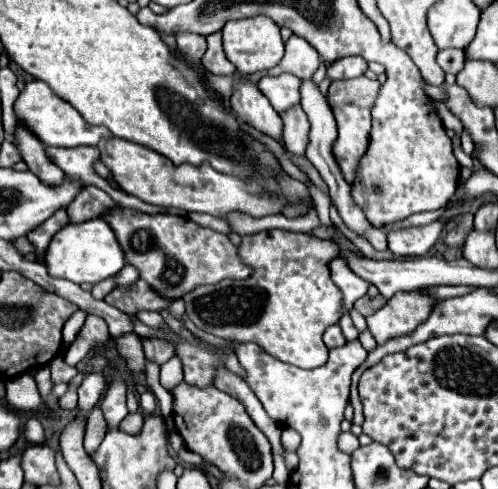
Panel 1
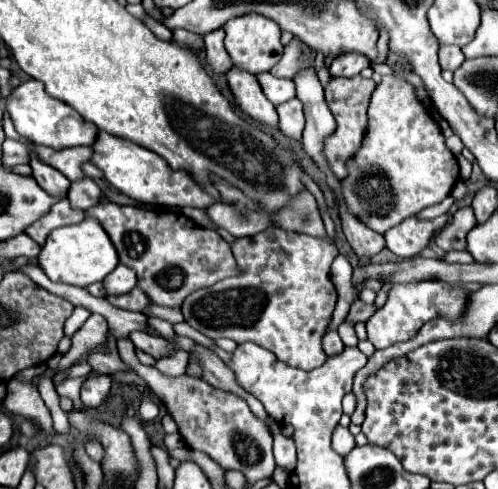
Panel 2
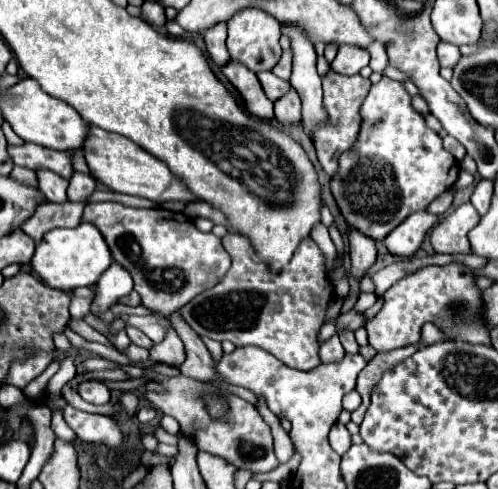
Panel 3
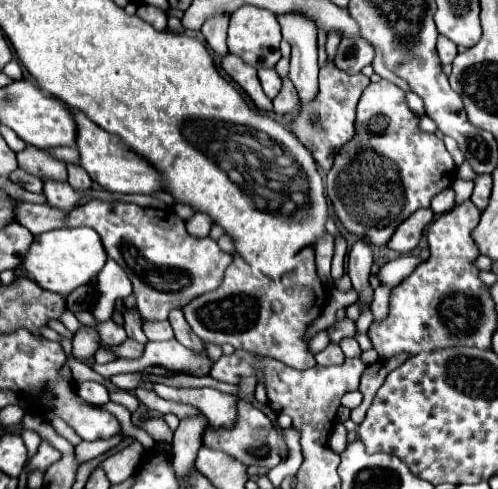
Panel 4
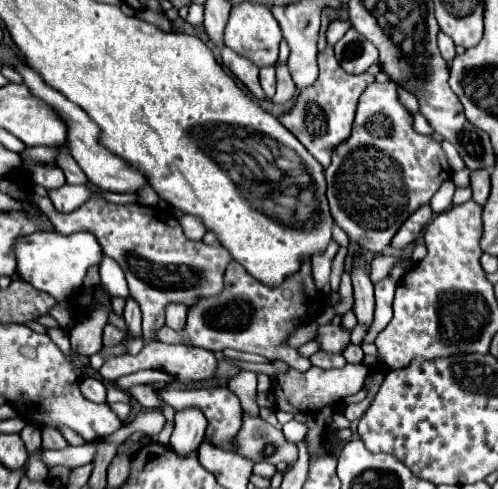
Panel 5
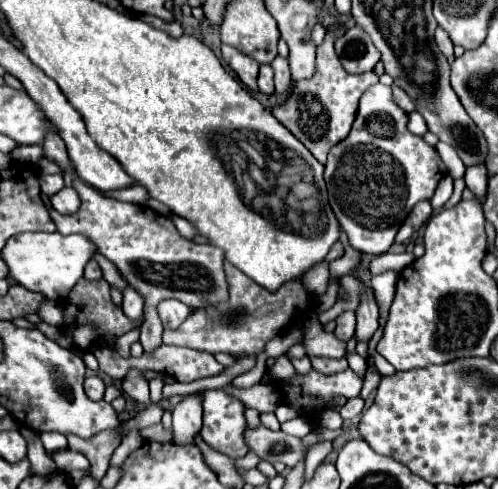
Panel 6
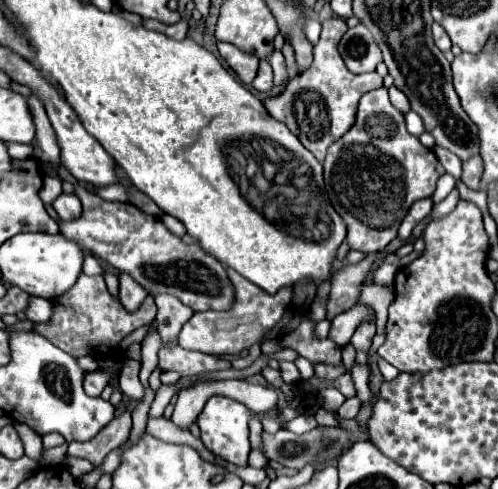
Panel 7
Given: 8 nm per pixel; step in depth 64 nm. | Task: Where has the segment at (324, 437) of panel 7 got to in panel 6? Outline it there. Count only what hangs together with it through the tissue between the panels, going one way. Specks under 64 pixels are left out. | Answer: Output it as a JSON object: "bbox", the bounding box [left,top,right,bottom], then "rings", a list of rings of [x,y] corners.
{"bbox":[244,426,304,468],"rings":[[[256,426],[256,428],[246,428],[244,440],[250,452],[254,452],[260,460],[266,462],[284,462],[288,468],[292,468],[296,462],[304,458],[302,442],[300,438],[288,436],[282,430],[272,432],[266,426]]]}

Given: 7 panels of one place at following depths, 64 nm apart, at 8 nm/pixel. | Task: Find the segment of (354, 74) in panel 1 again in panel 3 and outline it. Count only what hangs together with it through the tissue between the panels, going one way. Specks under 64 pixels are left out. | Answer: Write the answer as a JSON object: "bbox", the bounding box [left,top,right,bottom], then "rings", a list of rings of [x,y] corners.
{"bbox":[330,46,370,76],"rings":[[[344,46],[344,48],[338,48],[338,54],[336,54],[334,62],[330,64],[330,68],[338,74],[352,76],[352,74],[358,74],[364,66],[368,66],[368,62],[370,62],[368,52],[364,52],[362,48],[356,48],[356,46]]]}

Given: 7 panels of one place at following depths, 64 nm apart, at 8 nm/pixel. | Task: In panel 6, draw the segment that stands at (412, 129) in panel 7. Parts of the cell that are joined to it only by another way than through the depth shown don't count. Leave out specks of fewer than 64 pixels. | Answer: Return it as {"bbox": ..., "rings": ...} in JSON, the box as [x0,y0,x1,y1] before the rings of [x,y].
{"bbox":[408,112,428,136],"rings":[[[412,112],[412,114],[410,114],[408,130],[410,130],[410,132],[414,132],[414,134],[418,134],[418,136],[424,136],[424,134],[428,132],[426,122],[424,122],[424,118],[422,118],[418,112]]]}

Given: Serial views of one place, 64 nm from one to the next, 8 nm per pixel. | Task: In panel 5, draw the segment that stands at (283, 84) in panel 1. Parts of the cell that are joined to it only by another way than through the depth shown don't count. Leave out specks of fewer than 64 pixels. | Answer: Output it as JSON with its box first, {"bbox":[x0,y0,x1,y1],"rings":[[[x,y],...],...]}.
{"bbox":[260,66,276,98],"rings":[[[272,66],[260,70],[260,84],[262,84],[262,90],[266,92],[266,96],[272,98],[276,92],[276,74],[274,74]]]}

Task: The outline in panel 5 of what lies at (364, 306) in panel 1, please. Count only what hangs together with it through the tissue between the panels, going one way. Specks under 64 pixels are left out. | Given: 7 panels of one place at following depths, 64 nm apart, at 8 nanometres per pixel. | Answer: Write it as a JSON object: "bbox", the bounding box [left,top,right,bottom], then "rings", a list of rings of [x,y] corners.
{"bbox":[316,324,350,352],"rings":[[[326,324],[326,326],[320,326],[316,340],[320,340],[320,346],[324,352],[342,352],[350,342],[350,330],[346,330],[340,324],[338,326]]]}

